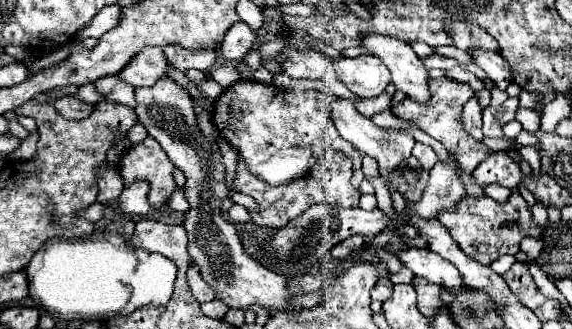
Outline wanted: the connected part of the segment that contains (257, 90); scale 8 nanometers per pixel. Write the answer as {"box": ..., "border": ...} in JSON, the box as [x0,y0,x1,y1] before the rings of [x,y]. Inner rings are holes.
{"box":[213,81,365,187],"border":[[[237,81],[215,101],[213,123],[237,153],[243,155],[249,171],[269,185],[283,185],[305,177],[317,163],[317,157],[331,147],[353,161],[353,185],[359,187],[365,179],[361,171],[361,153],[351,149],[337,129],[333,129],[325,95],[323,91],[289,93],[257,81]]]}

